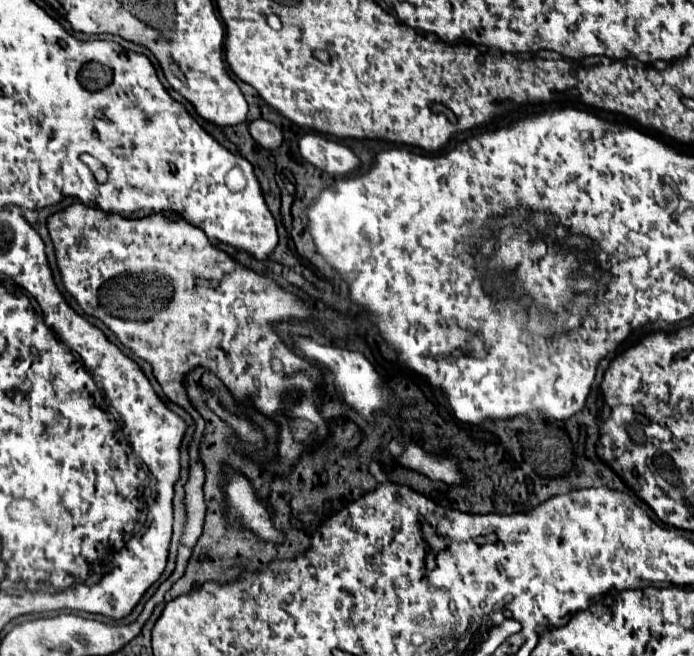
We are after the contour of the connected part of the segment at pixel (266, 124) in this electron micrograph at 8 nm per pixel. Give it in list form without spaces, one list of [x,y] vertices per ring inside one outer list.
[[[258,118],[249,124],[249,133],[257,144],[266,150],[275,150],[283,142],[283,134],[269,120]]]

